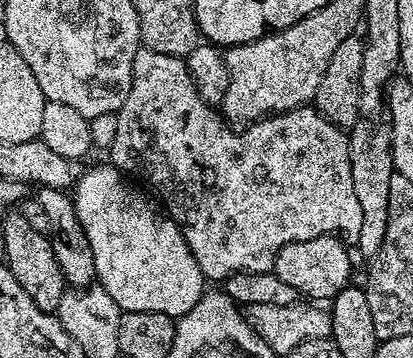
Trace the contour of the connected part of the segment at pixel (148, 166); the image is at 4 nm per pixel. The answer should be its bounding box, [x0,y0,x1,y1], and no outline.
[108,46,360,282]

